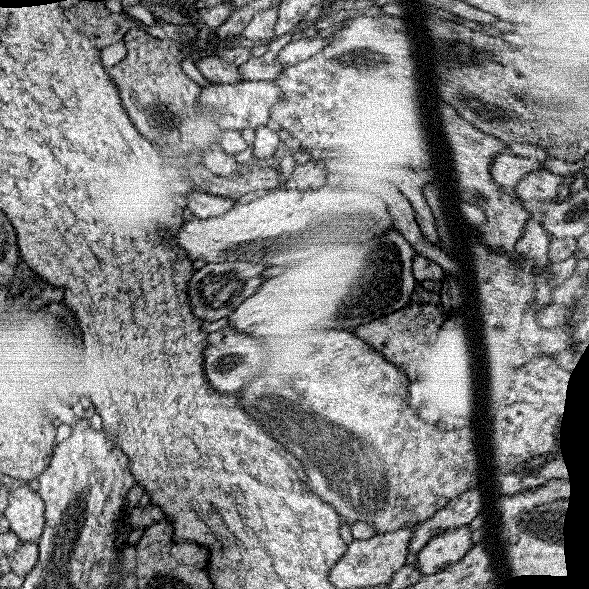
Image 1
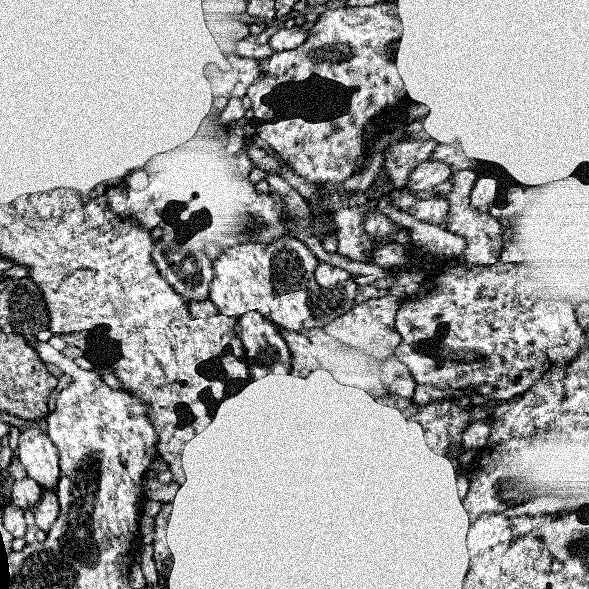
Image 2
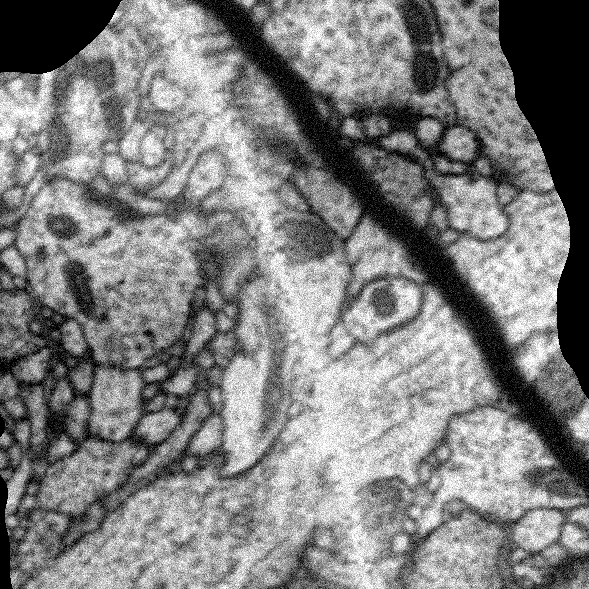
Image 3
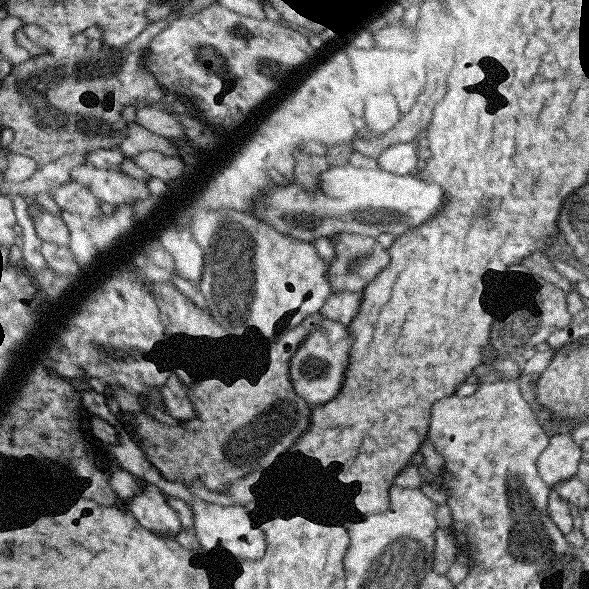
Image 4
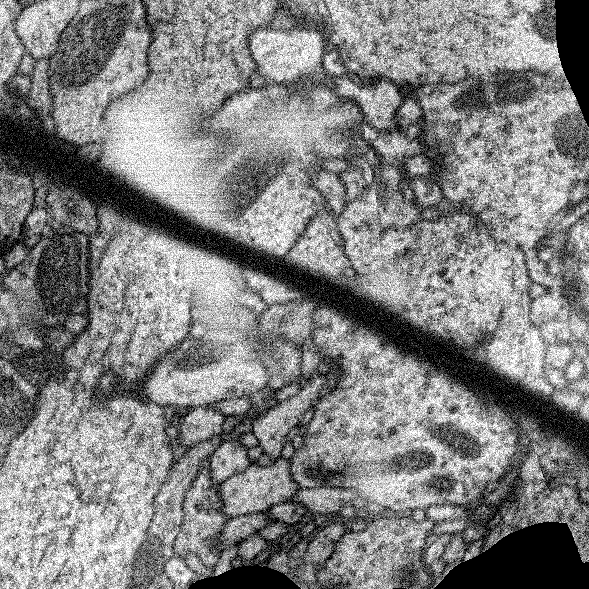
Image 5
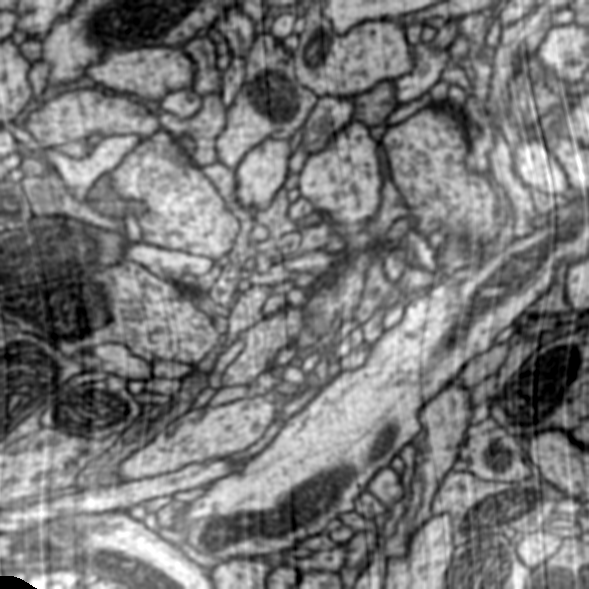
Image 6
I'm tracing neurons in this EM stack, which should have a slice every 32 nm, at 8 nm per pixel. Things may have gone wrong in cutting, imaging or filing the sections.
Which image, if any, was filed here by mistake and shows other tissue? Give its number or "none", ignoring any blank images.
6

